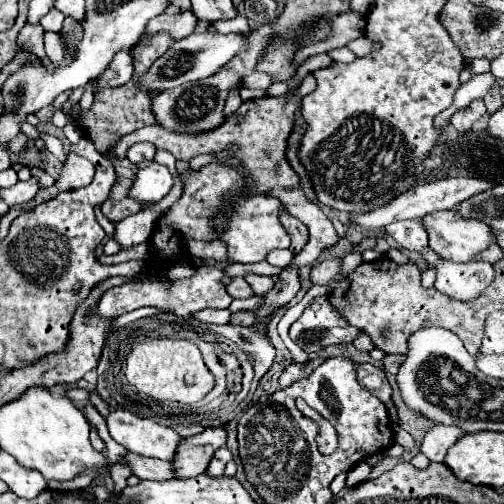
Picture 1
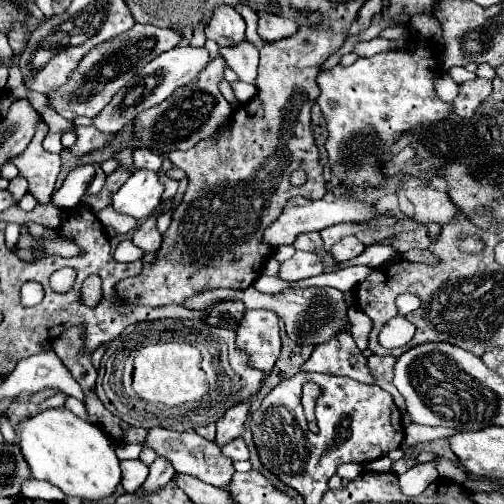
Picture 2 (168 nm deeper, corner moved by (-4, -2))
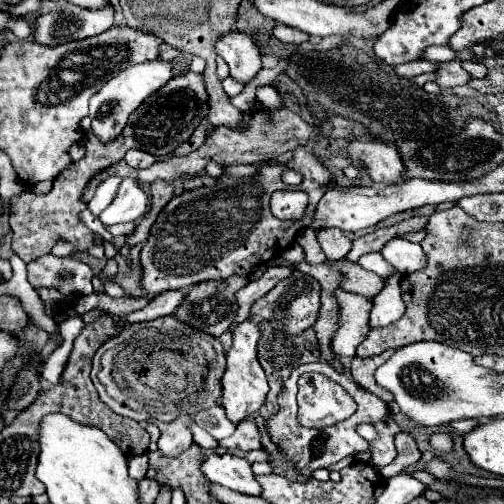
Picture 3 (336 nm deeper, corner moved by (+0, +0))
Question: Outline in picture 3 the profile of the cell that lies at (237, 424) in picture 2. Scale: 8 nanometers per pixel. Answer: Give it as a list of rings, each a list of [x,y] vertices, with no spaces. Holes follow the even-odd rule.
[[[248,318],[232,328],[232,346],[226,352],[228,366],[222,376],[222,386],[224,386],[222,388],[222,406],[226,410],[226,418],[234,424],[252,416],[262,406],[262,402],[268,394],[268,382],[266,382],[264,370],[256,356],[258,340],[260,340],[260,324],[254,322],[252,318]]]

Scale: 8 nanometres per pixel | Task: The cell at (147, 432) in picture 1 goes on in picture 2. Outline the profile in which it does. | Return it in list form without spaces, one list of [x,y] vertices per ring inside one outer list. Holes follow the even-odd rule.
[[[152,428],[148,432],[148,440],[146,440],[146,446],[152,446],[158,456],[164,456],[172,462],[172,466],[176,468],[176,472],[180,474],[190,474],[190,476],[196,476],[200,478],[202,482],[208,482],[212,486],[218,486],[218,488],[226,488],[232,480],[232,474],[236,472],[234,470],[234,462],[228,460],[220,446],[210,442],[210,440],[204,440],[202,436],[198,436],[194,430],[188,430],[188,432],[174,432],[174,430],[166,430],[166,428]]]

